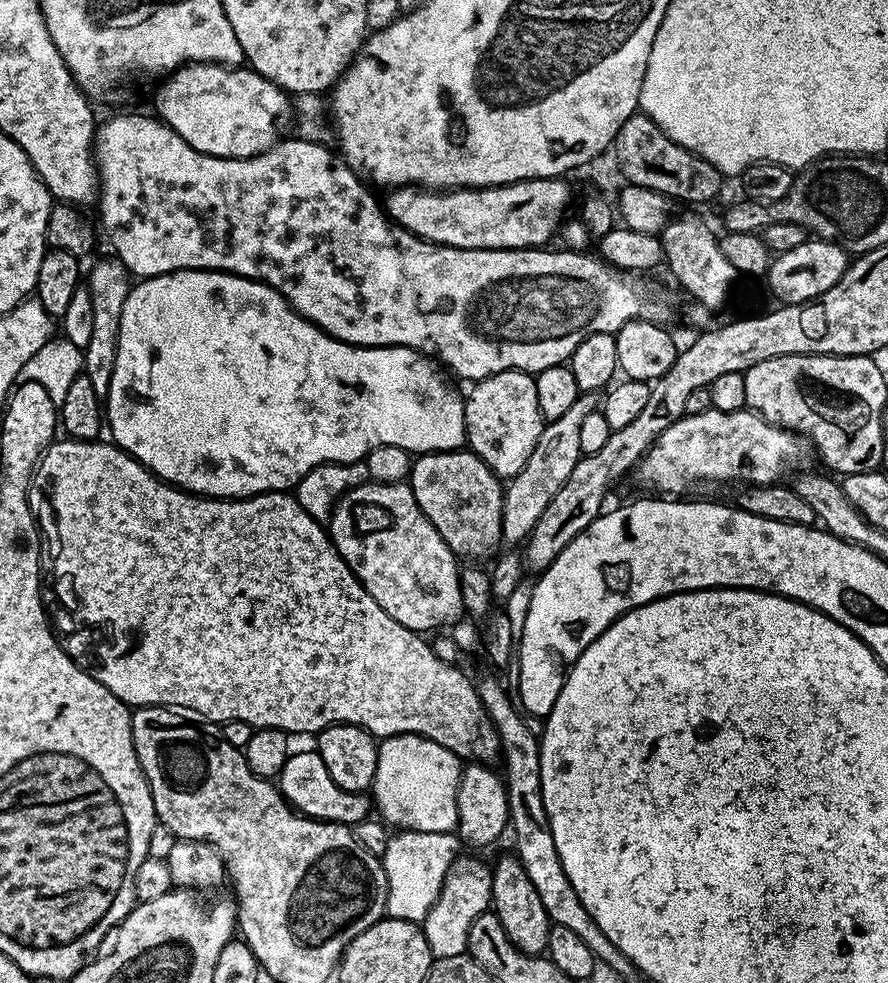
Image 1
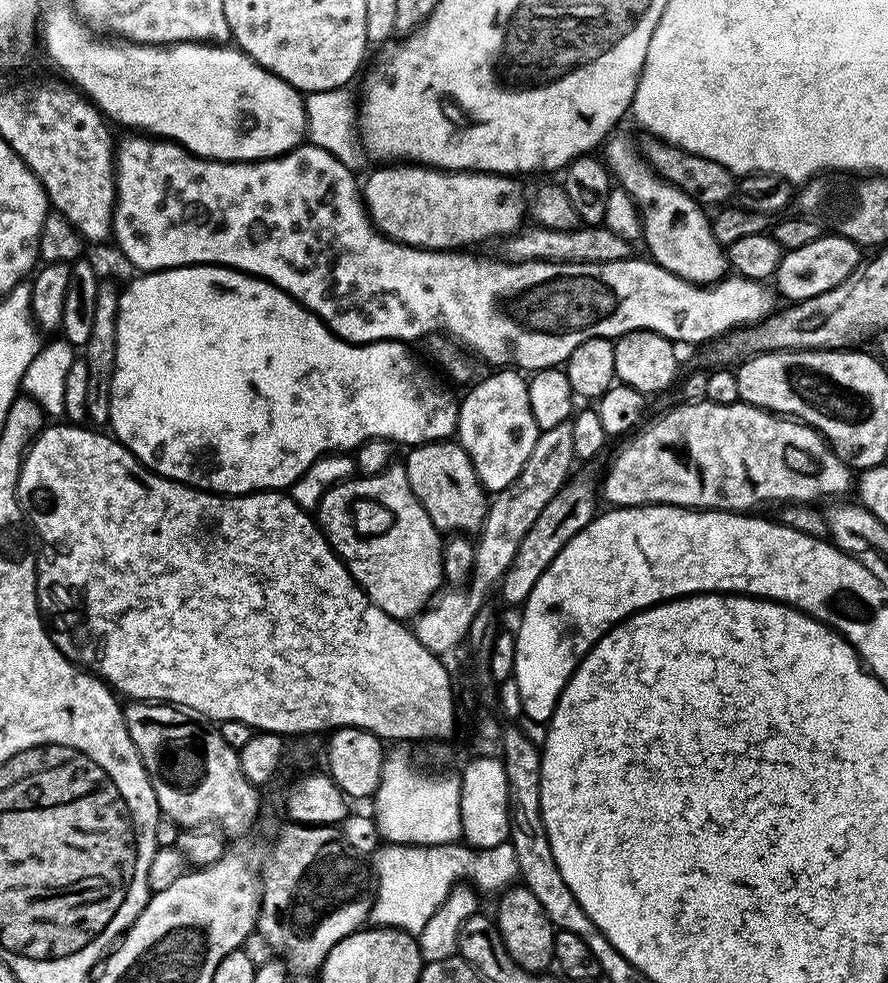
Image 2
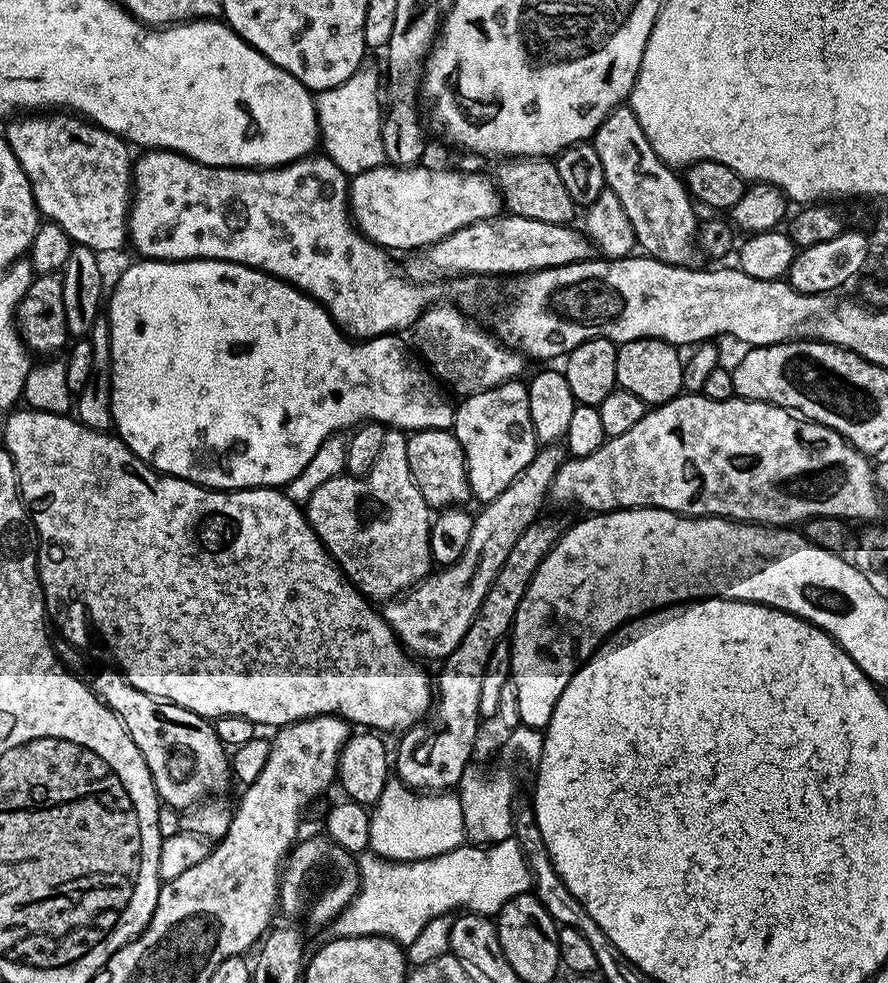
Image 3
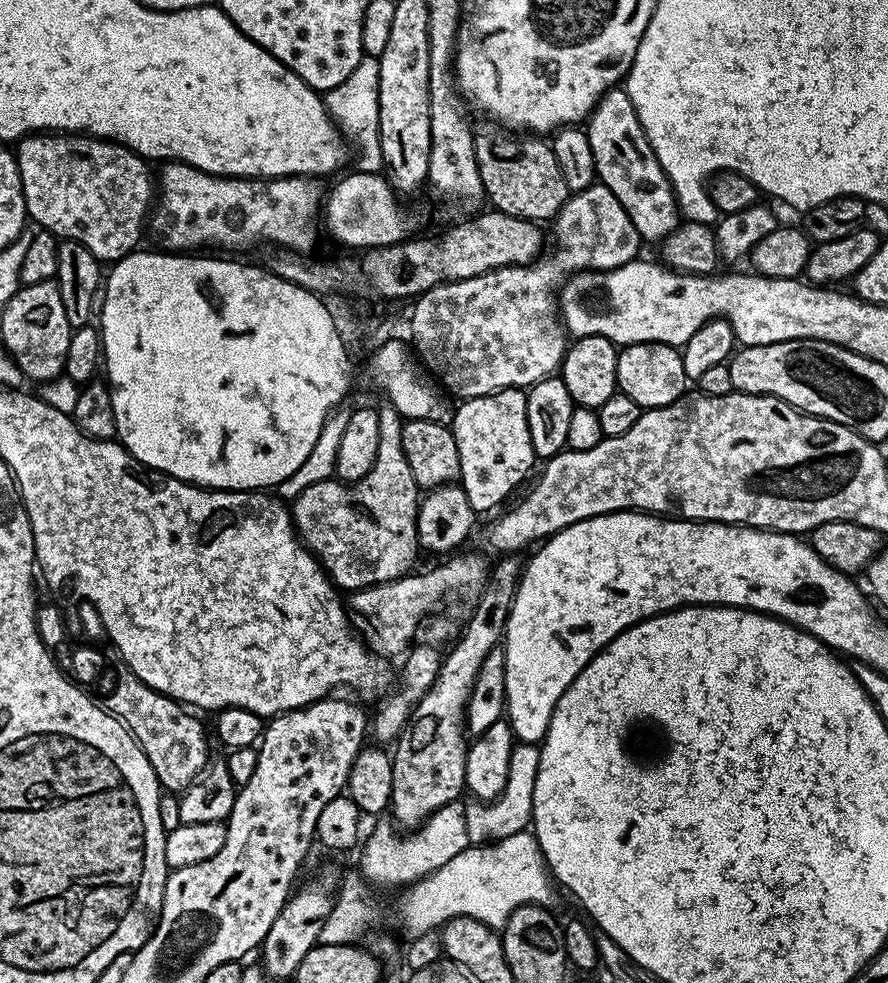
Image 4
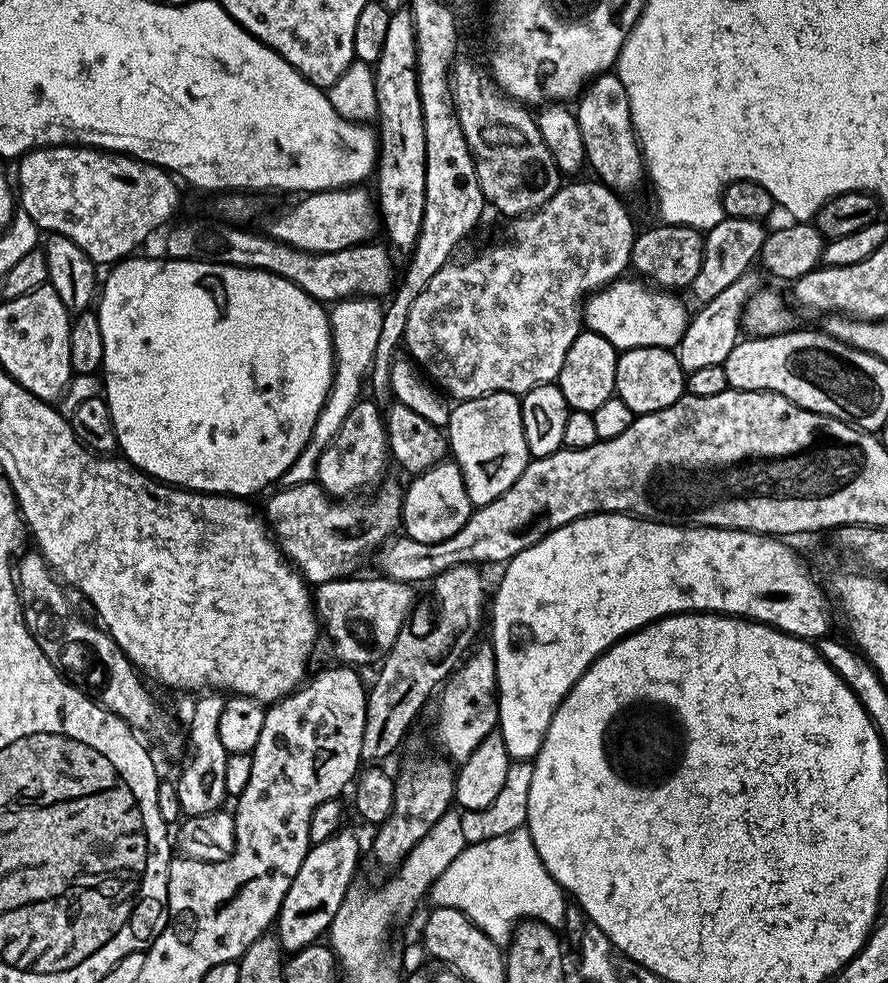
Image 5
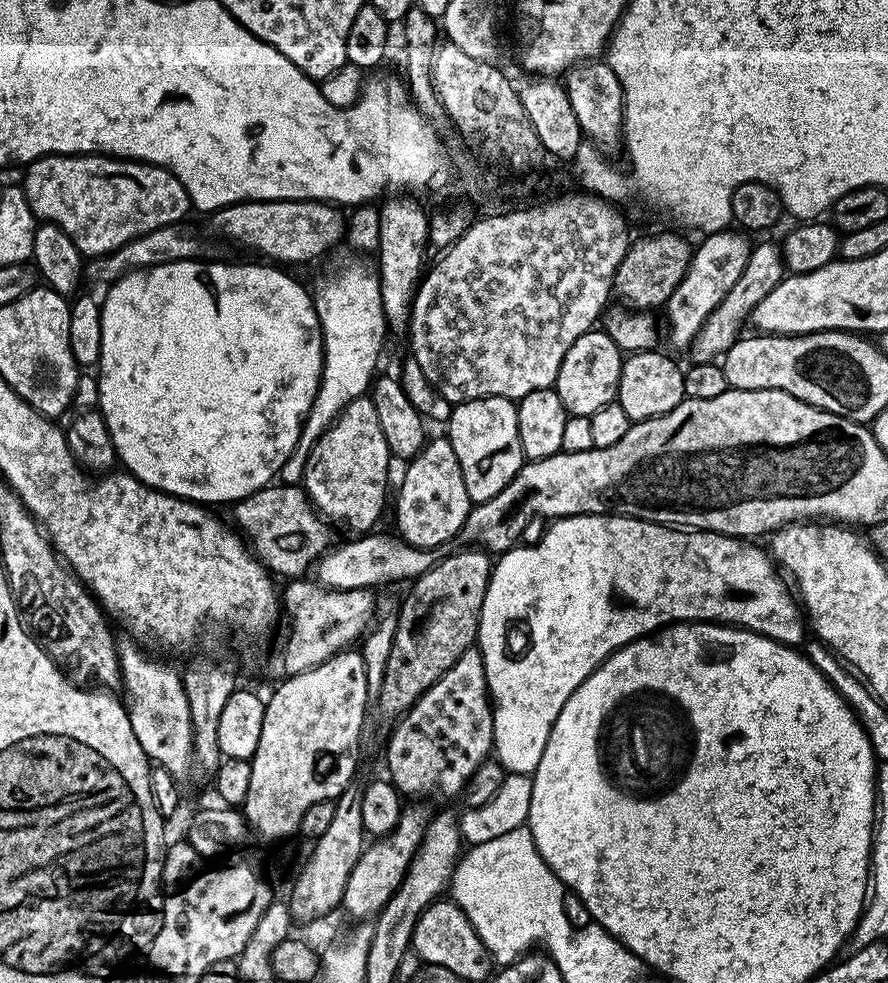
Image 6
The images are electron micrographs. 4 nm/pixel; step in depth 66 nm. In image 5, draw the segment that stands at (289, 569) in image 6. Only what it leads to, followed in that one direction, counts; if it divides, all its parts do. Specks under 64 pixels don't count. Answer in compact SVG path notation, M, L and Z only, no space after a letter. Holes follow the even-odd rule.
M391 478L368 494L373 496L365 495L364 501L333 498L315 482L281 487L279 491L268 500L267 523L280 551L312 586L347 577L359 556L375 553L402 524L404 488Z

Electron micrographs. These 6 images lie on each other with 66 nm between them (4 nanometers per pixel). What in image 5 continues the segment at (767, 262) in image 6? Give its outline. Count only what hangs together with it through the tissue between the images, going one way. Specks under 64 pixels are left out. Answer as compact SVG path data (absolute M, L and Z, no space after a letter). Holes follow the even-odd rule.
M749 270L738 278L738 282L730 282L722 294L714 294L714 298L703 301L700 309L691 313L686 330L682 334L680 343L674 351L678 362L685 374L694 370L703 370L706 366L718 366L724 364L726 358L730 358L730 350L742 339L742 317L744 307L748 305L748 299L756 292L761 291L761 273L756 270Z

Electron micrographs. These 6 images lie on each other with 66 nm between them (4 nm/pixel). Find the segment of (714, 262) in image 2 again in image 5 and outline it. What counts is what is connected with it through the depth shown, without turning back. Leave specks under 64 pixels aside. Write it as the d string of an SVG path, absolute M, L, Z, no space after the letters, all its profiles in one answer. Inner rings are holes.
M601 74L580 93L574 104L578 127L582 129L582 142L586 142L587 167L593 168L595 179L617 194L632 192L645 179L644 154L636 139L632 125L630 98L626 86L615 74Z

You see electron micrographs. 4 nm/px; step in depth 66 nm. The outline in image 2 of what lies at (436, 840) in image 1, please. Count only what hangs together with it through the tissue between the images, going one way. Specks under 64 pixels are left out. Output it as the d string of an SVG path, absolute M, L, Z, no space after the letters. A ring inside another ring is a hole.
M384 842L370 857L370 871L374 877L371 923L381 928L401 928L404 932L419 934L442 902L446 902L453 887L468 881L481 893L499 894L517 879L518 862L511 842L493 848L470 848L463 842Z

